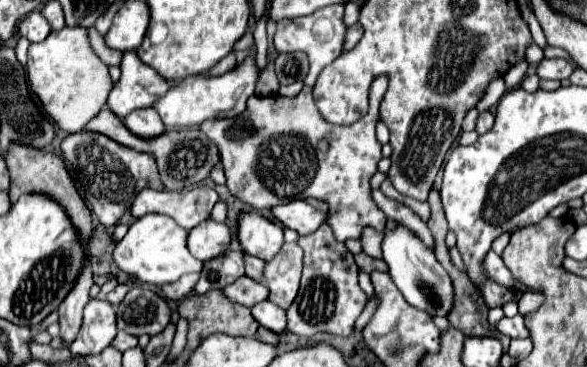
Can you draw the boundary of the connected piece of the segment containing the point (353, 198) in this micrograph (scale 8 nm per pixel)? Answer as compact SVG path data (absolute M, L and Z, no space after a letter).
M386 76L374 80L370 88L370 108L368 114L362 116L358 122L348 126L336 126L328 124L322 114L318 112L312 88L302 88L298 96L284 98L284 96L252 96L248 100L248 108L230 120L210 120L200 124L200 130L218 146L220 162L226 170L226 186L228 190L238 196L242 202L250 204L258 210L270 210L280 204L288 204L292 200L304 200L306 196L318 198L330 204L332 216L328 218L328 224L334 232L334 238L340 242L346 242L350 238L360 240L364 228L374 228L382 232L386 228L386 216L384 212L374 204L370 196L370 178L378 170L378 162L382 158L380 148L382 144L376 138L376 122L378 118L378 106L382 100L378 100L378 88L388 88Z

